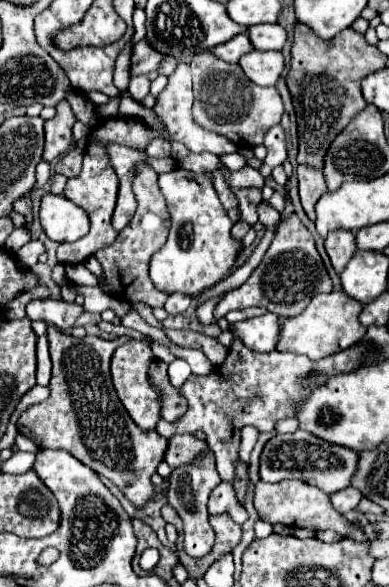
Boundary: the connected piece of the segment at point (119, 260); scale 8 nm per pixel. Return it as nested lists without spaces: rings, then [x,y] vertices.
[[[140,162],[134,168],[134,196],[138,200],[138,210],[134,214],[134,218],[130,220],[130,224],[118,234],[118,238],[98,250],[94,254],[94,258],[100,262],[102,270],[104,270],[104,280],[98,284],[102,288],[102,292],[112,294],[118,300],[124,302],[144,302],[144,304],[164,304],[168,294],[158,292],[148,276],[148,266],[150,266],[150,258],[154,256],[154,252],[158,252],[164,244],[166,244],[166,236],[170,230],[170,216],[168,216],[168,208],[164,202],[164,196],[158,188],[158,174],[152,170],[152,166],[148,162]]]

